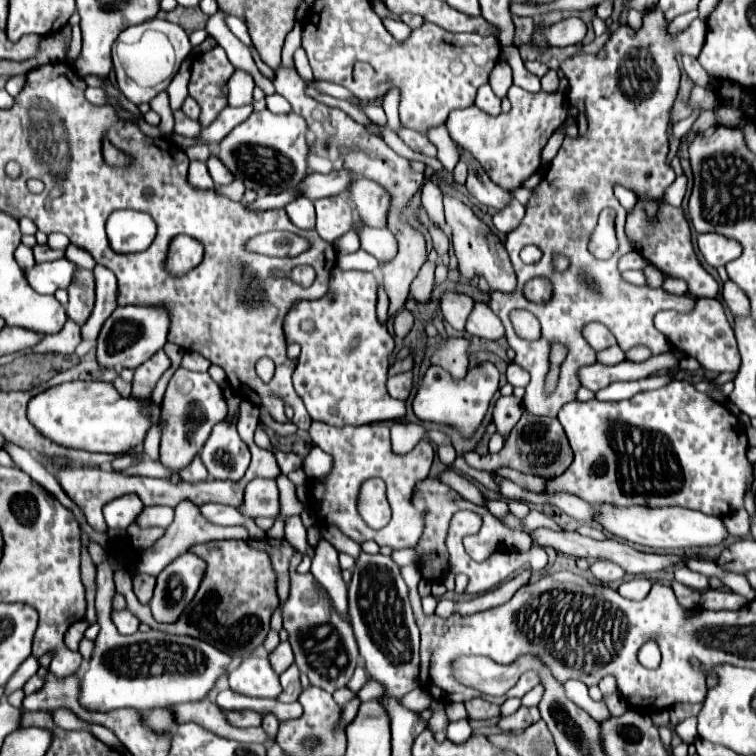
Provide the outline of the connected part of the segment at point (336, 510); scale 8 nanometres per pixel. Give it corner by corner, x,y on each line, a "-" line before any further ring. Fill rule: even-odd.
312,421
308,433
314,445
318,445
322,451
332,455
332,471
324,477
314,479
314,487
316,483
322,483
320,491
312,489
314,497
318,499
318,507
314,507
316,521
320,525
334,525
356,543
364,543
372,539
380,547
390,545
392,549
418,545
420,541
418,537
424,529
422,527
424,519
420,517
420,513
416,513
416,507
412,505
412,493
416,483
428,477
432,459
434,459
432,445
422,439
410,453
394,455
390,449
390,429
380,423
360,425
360,427
330,427
320,421
-
370,477
384,479
388,503
392,507
392,521
380,531
368,529
360,519
360,515
356,513
356,497
358,497
360,485
364,483
364,479
370,479

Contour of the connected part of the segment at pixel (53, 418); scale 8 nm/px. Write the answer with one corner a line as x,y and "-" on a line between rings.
72,381
36,395
28,403
28,419
40,433
64,447
124,455
144,445
152,425
150,407
150,397
122,397
120,391
106,381

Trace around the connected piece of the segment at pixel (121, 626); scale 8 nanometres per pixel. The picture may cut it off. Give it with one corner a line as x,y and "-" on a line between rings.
124,607
124,609
120,609
120,611
112,609
112,623
116,625
116,629
118,629
122,635
132,635
132,633
138,631
140,619
138,619
128,607

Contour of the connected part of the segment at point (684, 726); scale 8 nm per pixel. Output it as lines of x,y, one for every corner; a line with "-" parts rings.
686,717
686,719
682,719
682,721
674,727
674,731
678,733
678,737
680,737
683,742
692,744
698,736
697,717

